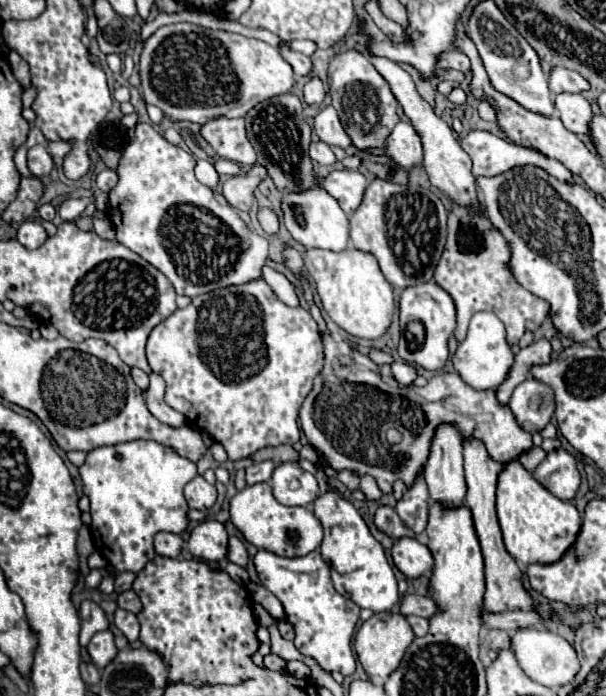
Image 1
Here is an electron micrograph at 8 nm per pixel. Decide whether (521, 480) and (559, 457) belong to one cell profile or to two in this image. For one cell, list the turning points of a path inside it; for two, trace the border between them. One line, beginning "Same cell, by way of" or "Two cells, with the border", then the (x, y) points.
Two cells, with the border (532, 472), (533, 477), (549, 493), (563, 501), (570, 501)

